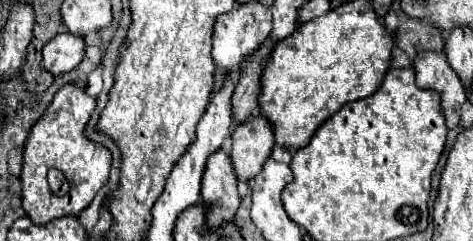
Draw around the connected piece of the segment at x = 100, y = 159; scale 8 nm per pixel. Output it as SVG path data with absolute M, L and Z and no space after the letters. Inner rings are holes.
M68 83L54 95L54 101L48 105L44 115L32 125L30 137L24 147L20 183L22 207L36 225L48 223L64 215L78 215L92 203L96 193L106 185L112 165L112 153L102 143L90 141L84 133L94 109L96 97L88 95L86 87L78 83ZM50 167L58 167L70 179L72 189L68 195L58 197L50 191L46 181L46 173Z

